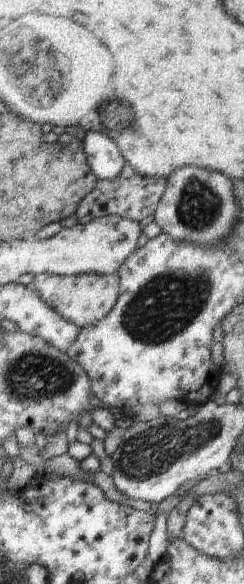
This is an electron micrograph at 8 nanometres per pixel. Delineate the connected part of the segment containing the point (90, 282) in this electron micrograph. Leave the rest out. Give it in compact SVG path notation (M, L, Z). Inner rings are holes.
M38 274L33 279L32 289L40 299L46 302L58 316L62 316L72 324L86 328L96 326L110 310L114 308L119 299L119 278L117 274L102 276L98 274L82 274L82 276L60 276L54 274Z

